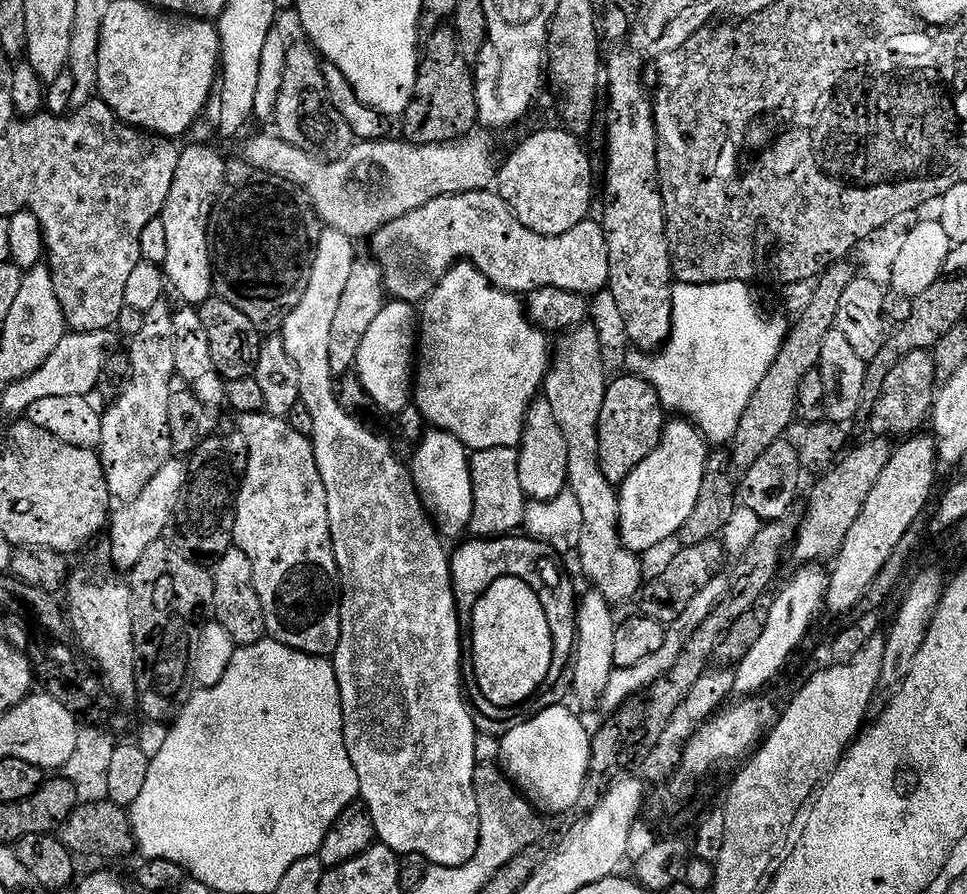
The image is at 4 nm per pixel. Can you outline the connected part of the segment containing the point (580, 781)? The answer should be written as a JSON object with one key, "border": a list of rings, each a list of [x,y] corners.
{"border":[[[544,708],[502,736],[499,763],[537,812],[565,814],[573,810],[588,781],[591,752],[590,732],[570,709]]]}

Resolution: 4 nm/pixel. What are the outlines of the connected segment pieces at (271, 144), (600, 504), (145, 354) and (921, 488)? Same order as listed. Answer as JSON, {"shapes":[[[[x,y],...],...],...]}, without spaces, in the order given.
{"shapes":[[[[484,130],[446,144],[414,145],[403,138],[356,142],[346,155],[327,162],[290,146],[278,134],[271,135],[250,137],[244,144],[243,162],[296,184],[327,227],[337,228],[355,242],[370,238],[382,226],[434,198],[487,192],[498,180],[496,144]]],[[[585,322],[579,328],[573,328],[559,337],[560,345],[555,345],[554,359],[545,381],[546,398],[550,408],[554,410],[554,418],[558,418],[558,426],[562,426],[562,434],[566,434],[566,450],[568,451],[568,488],[575,493],[578,504],[582,506],[582,531],[580,540],[580,564],[584,572],[593,580],[595,587],[604,593],[609,604],[619,606],[636,595],[641,595],[642,585],[645,583],[644,572],[640,569],[641,557],[632,552],[620,540],[620,497],[617,485],[611,484],[602,474],[600,459],[598,458],[598,418],[602,414],[602,402],[606,398],[610,373],[604,365],[604,344],[600,341],[600,332]]],[[[167,299],[159,300],[146,313],[147,319],[151,321],[150,326],[145,327],[141,335],[131,337],[131,368],[118,395],[111,401],[113,404],[108,409],[103,409],[100,417],[102,422],[102,442],[98,449],[100,461],[104,467],[108,489],[112,492],[113,497],[120,502],[133,500],[135,496],[142,494],[142,490],[146,490],[146,486],[158,474],[158,470],[162,470],[162,466],[166,466],[166,462],[173,459],[174,456],[172,435],[170,434],[170,398],[174,391],[172,380],[177,379],[176,363],[174,362],[174,342],[177,337],[171,334],[166,335],[170,328],[168,303]]],[[[909,435],[901,443],[905,444],[893,451],[886,470],[882,470],[874,490],[870,490],[870,498],[866,498],[862,514],[858,514],[842,550],[831,565],[833,568],[830,568],[826,597],[829,613],[859,609],[860,600],[870,590],[874,578],[878,578],[878,570],[882,570],[882,566],[886,566],[886,562],[890,562],[890,558],[898,550],[898,542],[902,542],[906,530],[910,530],[910,526],[914,526],[914,522],[925,515],[924,507],[927,506],[928,499],[932,496],[932,487],[936,484],[938,449],[935,435],[924,435]]]]}

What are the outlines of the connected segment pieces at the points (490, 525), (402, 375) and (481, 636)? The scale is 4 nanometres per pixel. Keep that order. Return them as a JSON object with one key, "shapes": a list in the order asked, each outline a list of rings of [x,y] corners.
{"shapes":[[[[495,448],[471,453],[470,474],[474,486],[474,514],[471,535],[476,538],[495,538],[515,533],[524,523],[524,512],[530,503],[522,490],[518,476],[520,453],[514,448]]],[[[402,300],[385,303],[378,318],[370,325],[362,346],[358,349],[355,375],[374,398],[381,413],[399,414],[409,407],[414,396],[414,357],[418,352],[418,312]]],[[[518,576],[498,578],[474,606],[472,629],[472,664],[476,667],[476,684],[480,692],[496,708],[512,708],[524,704],[540,687],[545,687],[552,665],[552,631],[545,601],[531,588],[527,579]]]]}

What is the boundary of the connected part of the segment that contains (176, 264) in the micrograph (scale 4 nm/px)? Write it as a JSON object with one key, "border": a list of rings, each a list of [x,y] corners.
{"border":[[[207,144],[190,145],[181,151],[174,186],[160,214],[166,226],[166,262],[162,265],[167,283],[188,304],[199,306],[214,295],[213,251],[210,247],[210,221],[217,199],[226,183],[226,162]]]}

